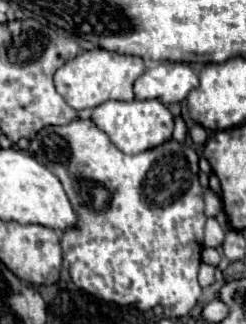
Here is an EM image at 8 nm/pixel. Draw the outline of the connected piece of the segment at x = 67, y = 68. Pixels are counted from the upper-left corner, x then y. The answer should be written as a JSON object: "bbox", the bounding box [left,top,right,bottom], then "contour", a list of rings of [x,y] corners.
{"bbox":[55,49,145,111],"contour":[[[93,49],[93,51],[83,51],[55,73],[55,89],[73,109],[77,111],[91,109],[109,99],[131,101],[133,83],[141,73],[145,73],[145,65],[141,57],[129,57],[129,55],[109,53],[105,49]]]}

